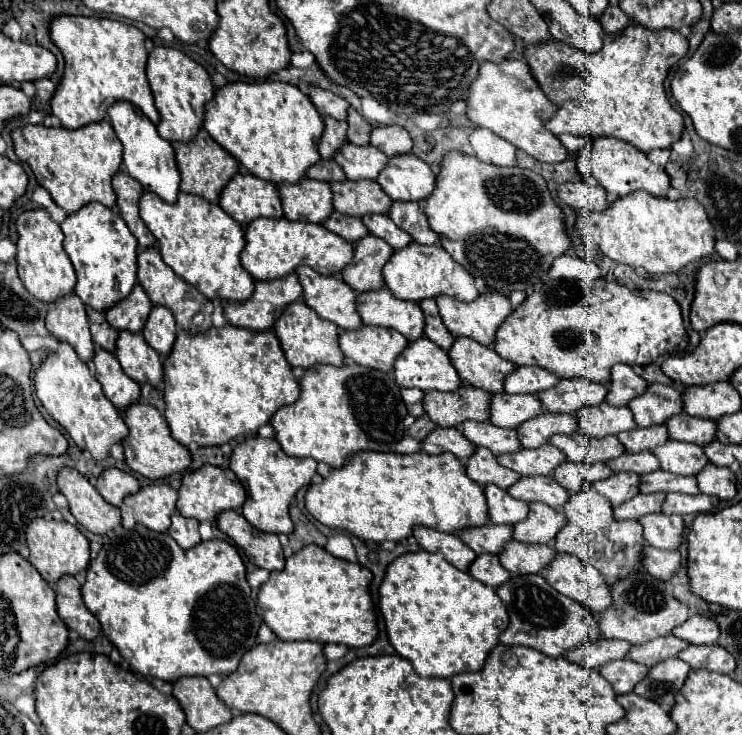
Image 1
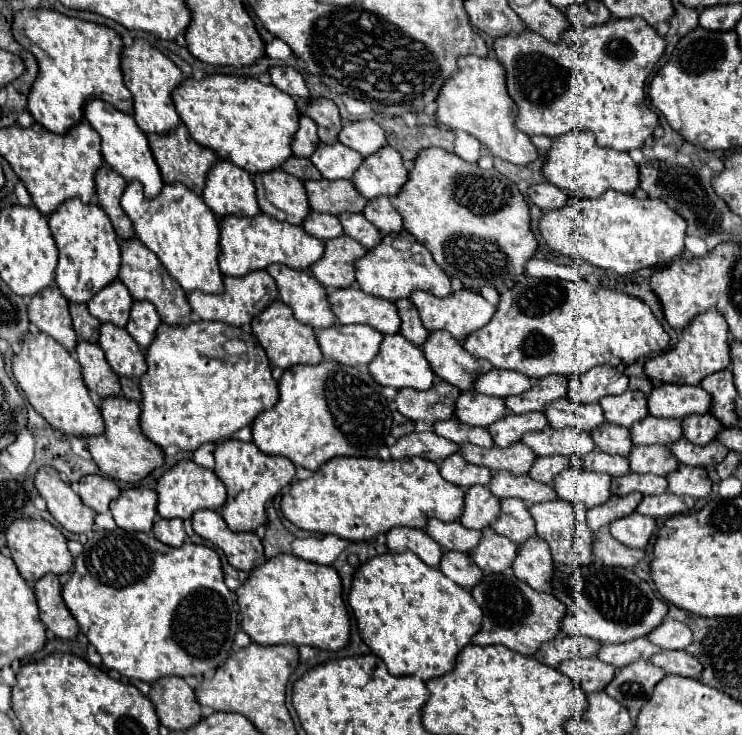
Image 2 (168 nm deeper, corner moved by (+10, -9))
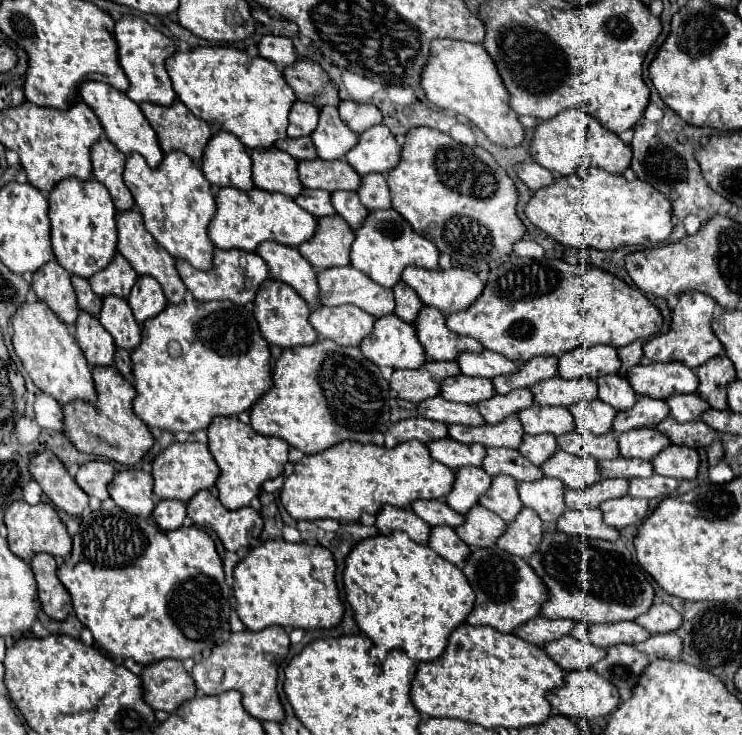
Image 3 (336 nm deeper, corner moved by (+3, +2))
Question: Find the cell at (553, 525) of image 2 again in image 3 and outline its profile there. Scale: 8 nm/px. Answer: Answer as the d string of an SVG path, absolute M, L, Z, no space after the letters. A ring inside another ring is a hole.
M543 478L537 482L521 482L519 498L521 502L535 510L539 518L547 524L547 532L557 532L557 520L565 514L565 484L555 478Z

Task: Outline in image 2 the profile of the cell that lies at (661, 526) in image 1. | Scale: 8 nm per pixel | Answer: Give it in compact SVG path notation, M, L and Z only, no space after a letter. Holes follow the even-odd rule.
M632 513L610 523L610 533L614 535L616 541L638 549L644 549L648 545L654 531L656 531L656 521L640 513Z

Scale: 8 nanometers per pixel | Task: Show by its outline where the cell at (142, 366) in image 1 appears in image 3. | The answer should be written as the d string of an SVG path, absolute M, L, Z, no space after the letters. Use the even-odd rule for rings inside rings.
M115 296L103 298L99 322L113 336L113 340L119 348L133 352L141 344L141 328L137 324L127 300L119 300Z

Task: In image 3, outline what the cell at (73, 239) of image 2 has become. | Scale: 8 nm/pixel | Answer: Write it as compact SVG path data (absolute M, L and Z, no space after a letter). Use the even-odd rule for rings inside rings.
M67 178L61 180L49 194L51 244L57 262L75 276L91 278L109 266L117 254L117 220L115 206L107 188L93 178L87 182Z

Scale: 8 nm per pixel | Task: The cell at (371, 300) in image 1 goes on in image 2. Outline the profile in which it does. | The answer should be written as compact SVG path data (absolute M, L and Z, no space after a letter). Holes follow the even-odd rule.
M354 285L328 291L328 303L342 325L364 323L382 335L392 335L400 329L400 317L392 301L368 295Z

